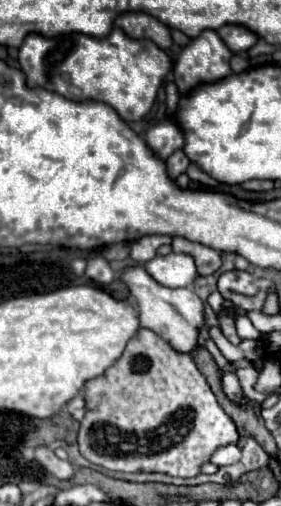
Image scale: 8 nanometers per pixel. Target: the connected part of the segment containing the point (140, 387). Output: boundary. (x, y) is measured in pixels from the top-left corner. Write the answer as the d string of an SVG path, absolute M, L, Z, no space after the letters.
M140 329L136 333L136 337L128 343L128 347L134 347L134 349L126 349L124 355L116 361L116 365L112 365L102 377L96 377L96 379L88 381L88 385L84 389L86 417L80 423L80 431L78 431L78 447L80 447L82 457L86 457L90 463L100 465L100 467L110 469L110 471L124 471L124 473L166 473L166 475L172 475L172 477L196 477L196 475L200 475L202 465L210 463L210 459L212 459L212 455L216 453L218 447L238 443L238 431L236 431L234 421L218 405L218 401L216 401L216 397L214 397L214 393L212 393L206 377L196 367L192 355L180 357L180 353L176 353L164 339L160 339L150 329Z

